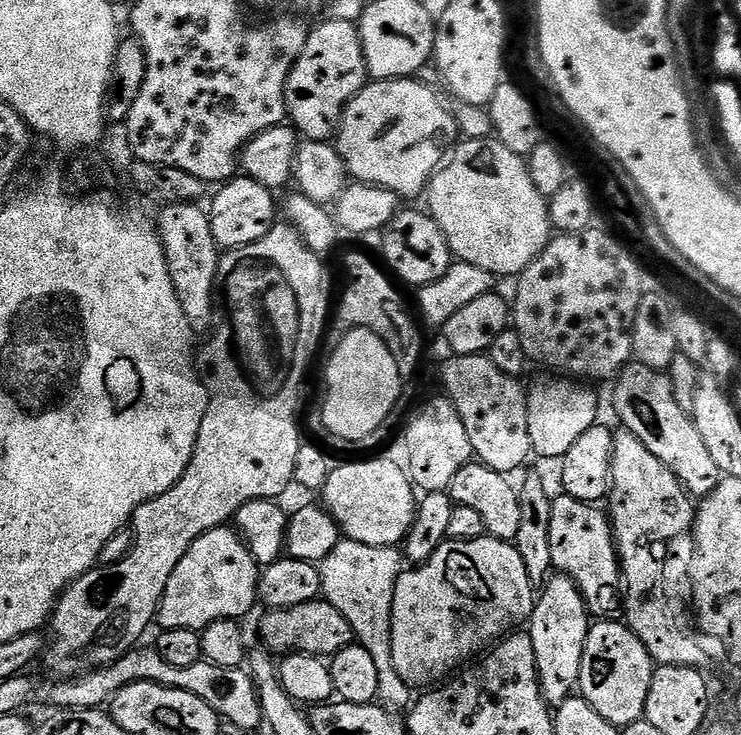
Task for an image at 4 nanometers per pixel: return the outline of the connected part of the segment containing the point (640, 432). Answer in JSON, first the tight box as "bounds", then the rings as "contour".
{"bounds":[615,362,722,498],"contour":[[[629,362],[615,377],[616,412],[625,429],[634,433],[658,458],[678,477],[681,484],[688,489],[689,496],[703,498],[711,494],[720,485],[722,473],[718,470],[714,457],[706,442],[702,442],[702,434],[698,434],[698,426],[691,415],[683,412],[674,396],[674,386],[663,371],[648,368],[639,362]]]}

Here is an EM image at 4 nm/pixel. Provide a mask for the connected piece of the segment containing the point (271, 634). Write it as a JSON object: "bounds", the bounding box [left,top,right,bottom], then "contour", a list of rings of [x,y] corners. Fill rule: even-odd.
{"bounds":[259,598,354,658],"contour":[[[325,598],[311,600],[302,606],[274,608],[263,614],[265,616],[260,620],[259,643],[273,654],[305,652],[311,656],[331,658],[338,650],[354,643],[350,624]]]}

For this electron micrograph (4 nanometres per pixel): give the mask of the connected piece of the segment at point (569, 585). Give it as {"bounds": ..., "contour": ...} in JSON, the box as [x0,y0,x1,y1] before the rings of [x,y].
{"bounds":[528,575,590,706],"contour":[[[549,575],[532,606],[528,636],[534,642],[540,693],[549,705],[558,706],[577,691],[582,670],[582,650],[588,637],[590,617],[578,586],[568,576]]]}

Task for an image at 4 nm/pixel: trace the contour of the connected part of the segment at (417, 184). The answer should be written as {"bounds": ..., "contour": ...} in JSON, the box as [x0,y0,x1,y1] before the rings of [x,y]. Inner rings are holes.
{"bounds":[334,78,458,198],"contour":[[[405,78],[402,80],[377,80],[375,82],[369,82],[365,84],[364,89],[348,103],[343,114],[340,116],[340,126],[336,130],[334,137],[334,147],[337,152],[340,153],[342,162],[346,166],[349,177],[353,181],[362,184],[373,184],[379,188],[385,188],[391,192],[396,193],[401,198],[407,198],[407,196],[416,196],[425,191],[428,187],[428,181],[432,179],[437,168],[441,167],[445,163],[446,157],[449,155],[450,149],[457,143],[458,129],[456,127],[456,118],[451,111],[448,112],[444,109],[444,104],[427,88],[424,84],[419,84],[419,79]]]}

